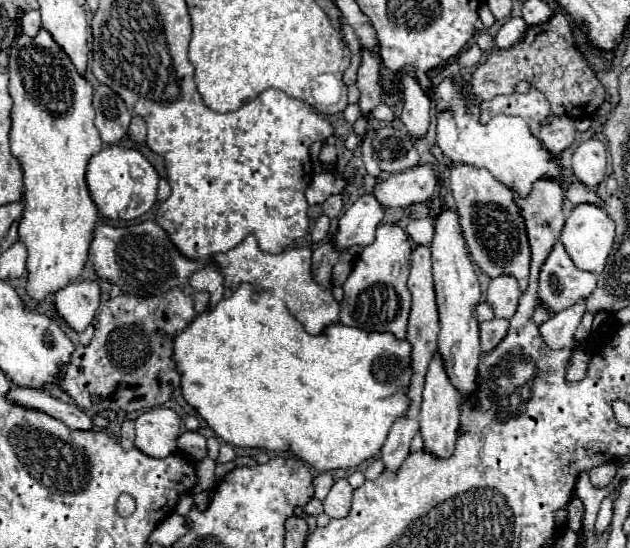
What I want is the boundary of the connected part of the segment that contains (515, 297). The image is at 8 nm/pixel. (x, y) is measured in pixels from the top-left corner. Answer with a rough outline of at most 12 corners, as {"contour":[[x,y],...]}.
{"contour":[[510,274],[490,280],[486,298],[498,318],[510,320],[520,300]]}

